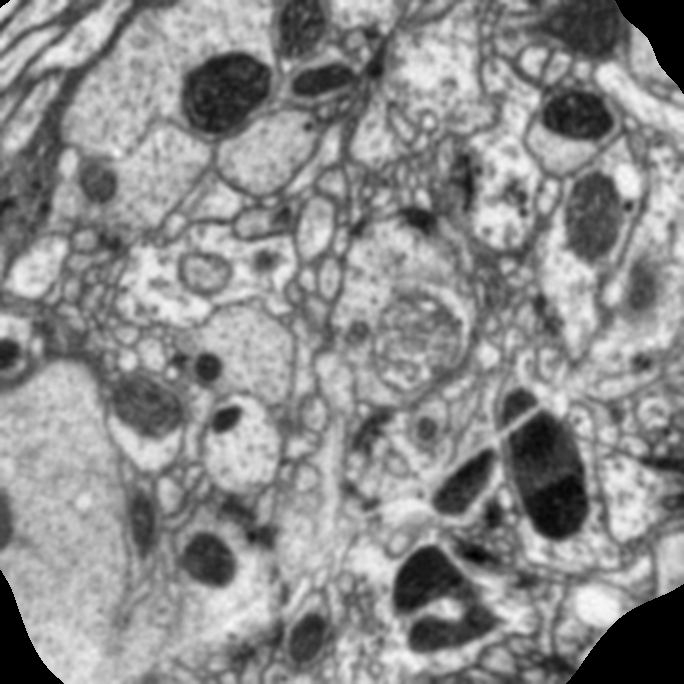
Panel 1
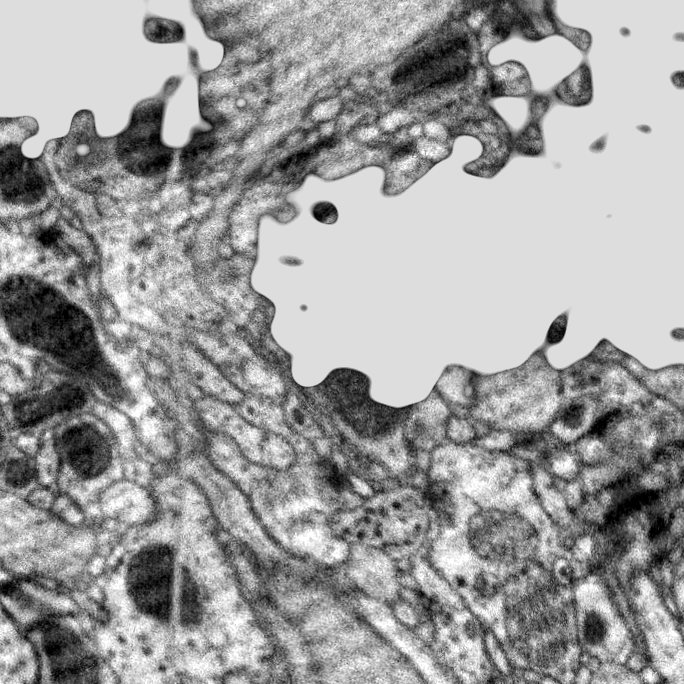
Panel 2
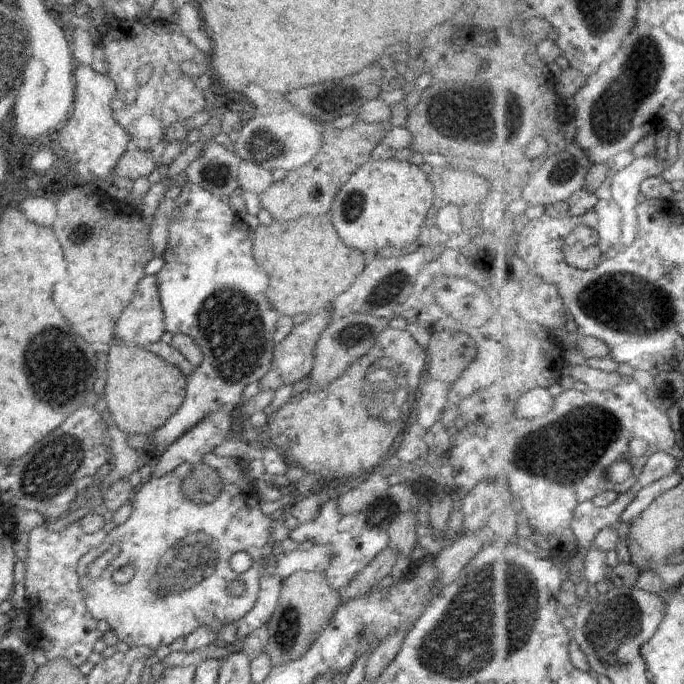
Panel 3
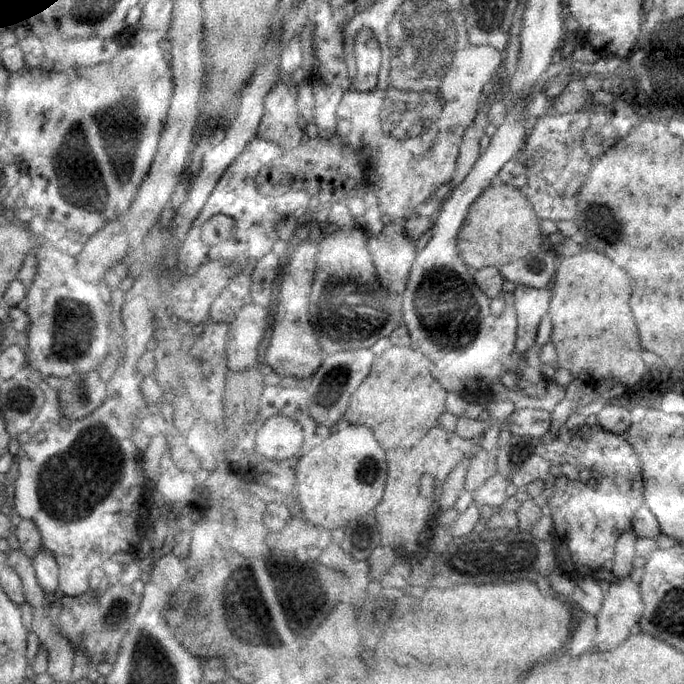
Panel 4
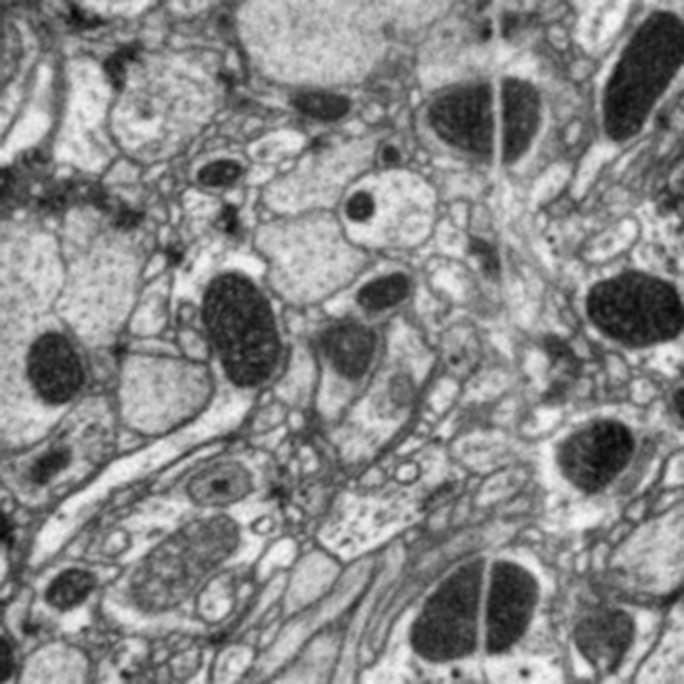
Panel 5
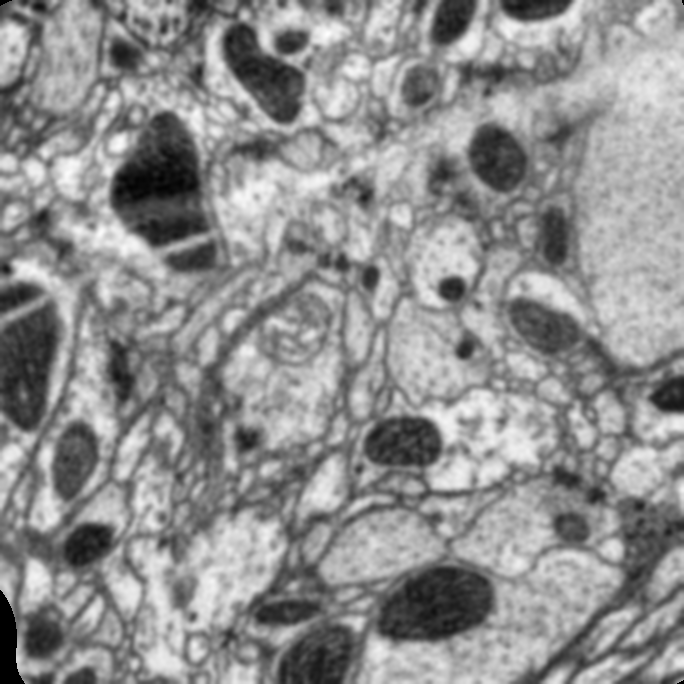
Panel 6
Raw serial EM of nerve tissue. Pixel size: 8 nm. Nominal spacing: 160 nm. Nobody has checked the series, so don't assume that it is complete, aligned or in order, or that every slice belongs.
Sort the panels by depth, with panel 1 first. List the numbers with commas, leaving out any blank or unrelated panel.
1, 6, 3, 5, 4, 2

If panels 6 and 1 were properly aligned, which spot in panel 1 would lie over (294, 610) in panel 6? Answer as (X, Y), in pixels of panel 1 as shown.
(323, 87)

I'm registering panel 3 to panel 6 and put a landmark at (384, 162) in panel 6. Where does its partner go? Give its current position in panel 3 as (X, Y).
(498, 223)

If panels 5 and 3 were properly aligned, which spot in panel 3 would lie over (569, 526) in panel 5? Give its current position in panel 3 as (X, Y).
(566, 516)

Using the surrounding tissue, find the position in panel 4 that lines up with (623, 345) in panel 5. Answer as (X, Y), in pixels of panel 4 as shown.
(91, 439)

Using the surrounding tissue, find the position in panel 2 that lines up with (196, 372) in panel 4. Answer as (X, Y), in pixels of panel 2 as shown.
(187, 363)

